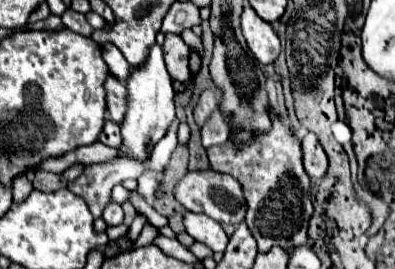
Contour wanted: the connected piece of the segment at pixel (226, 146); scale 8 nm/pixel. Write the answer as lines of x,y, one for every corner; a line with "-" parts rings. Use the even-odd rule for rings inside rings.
268,109
272,119
272,129
256,133
250,141
240,145
230,137
226,143
206,149
210,167
220,173
230,173
244,187
244,197
248,203
246,225
258,243
258,251
266,253
270,247
278,245
292,251
308,241
308,221
312,217
310,201
310,177
302,167
302,147
300,139
288,129
280,115

